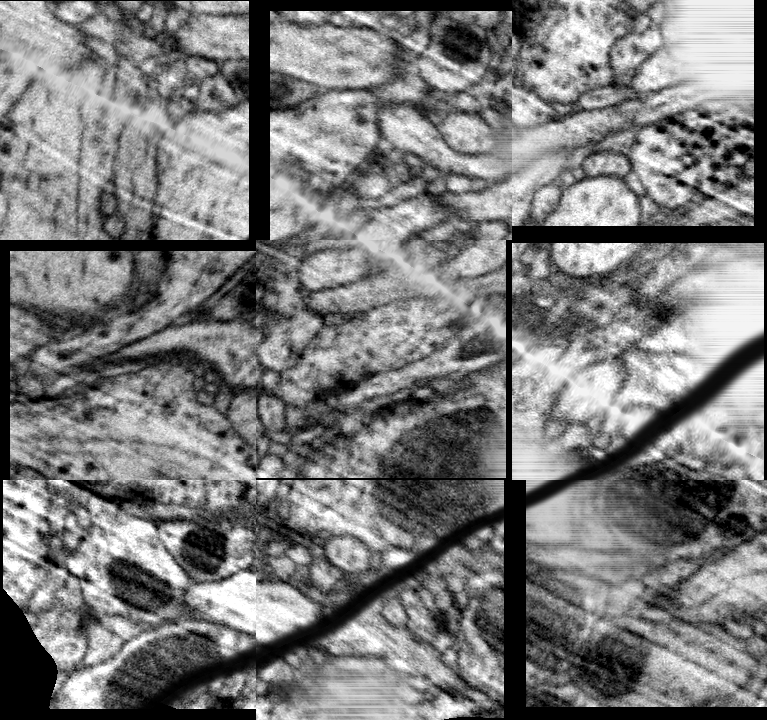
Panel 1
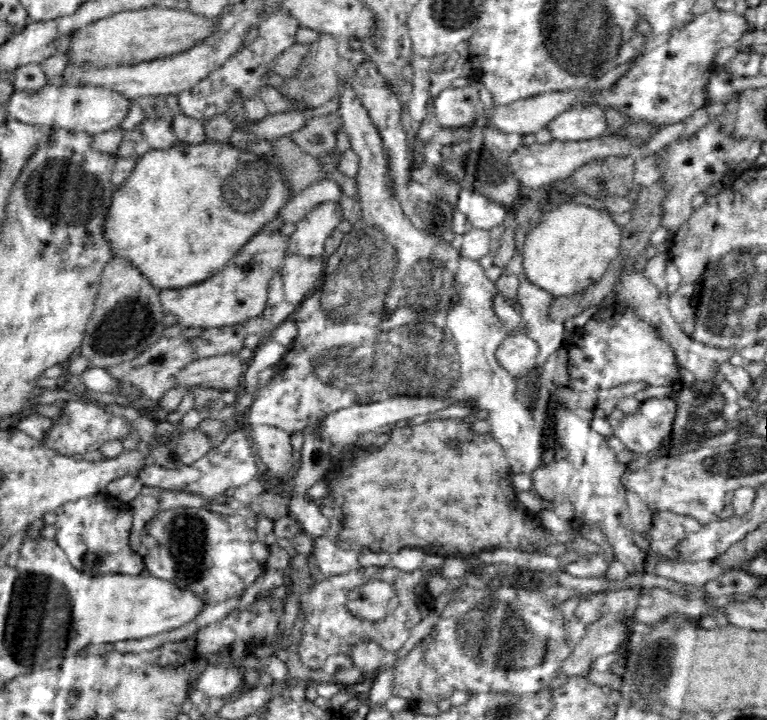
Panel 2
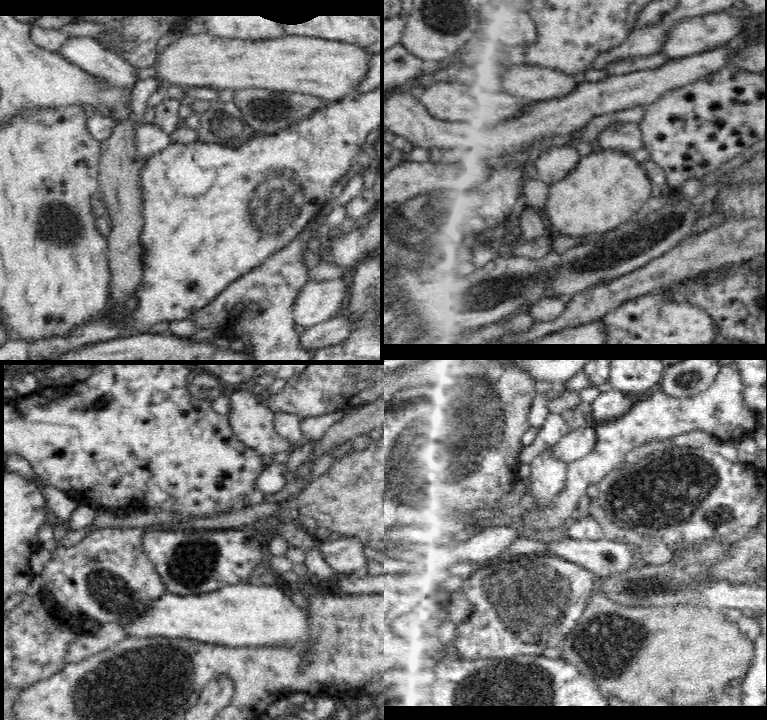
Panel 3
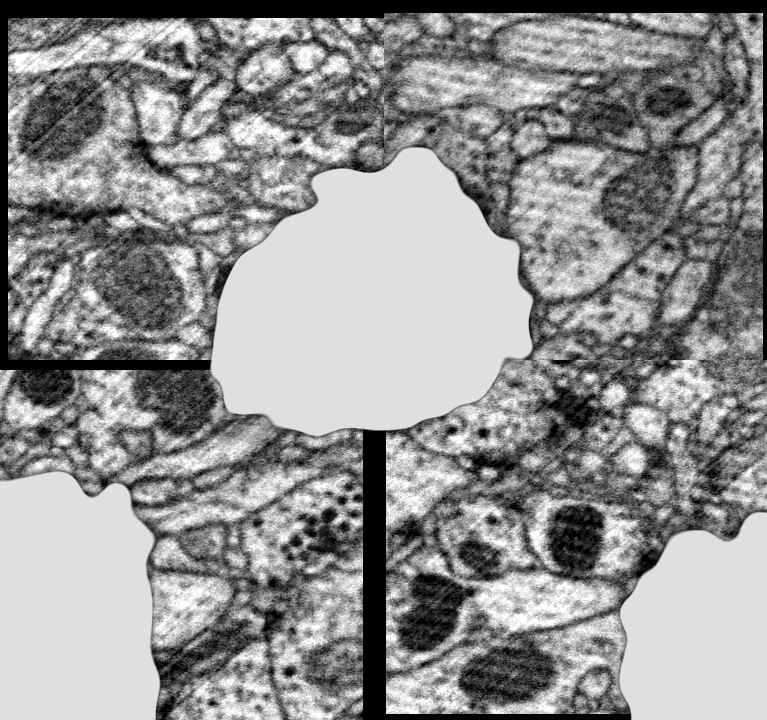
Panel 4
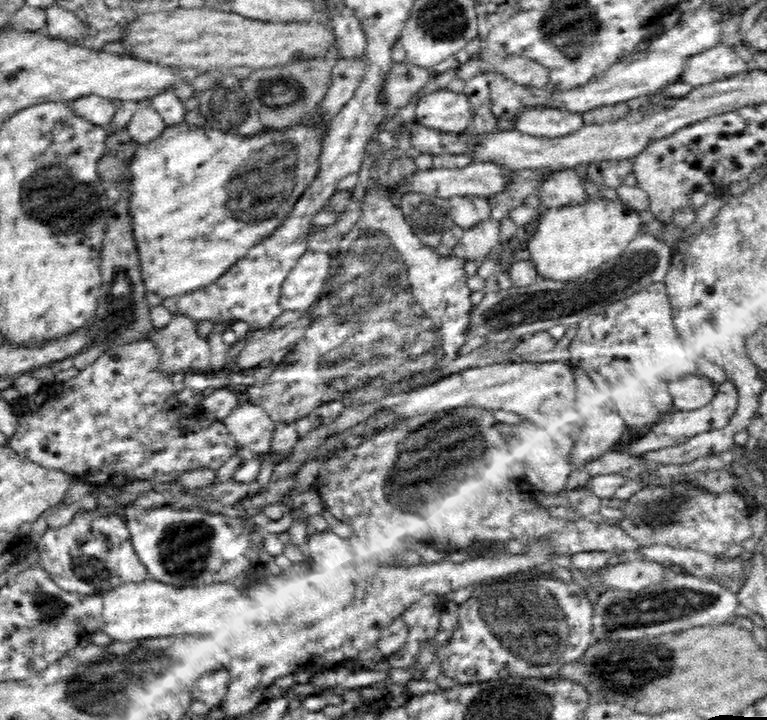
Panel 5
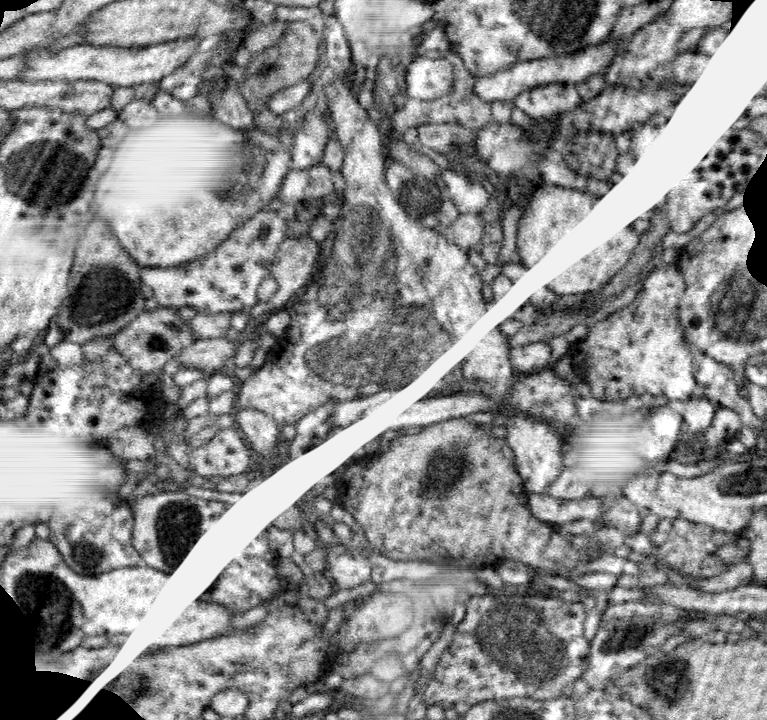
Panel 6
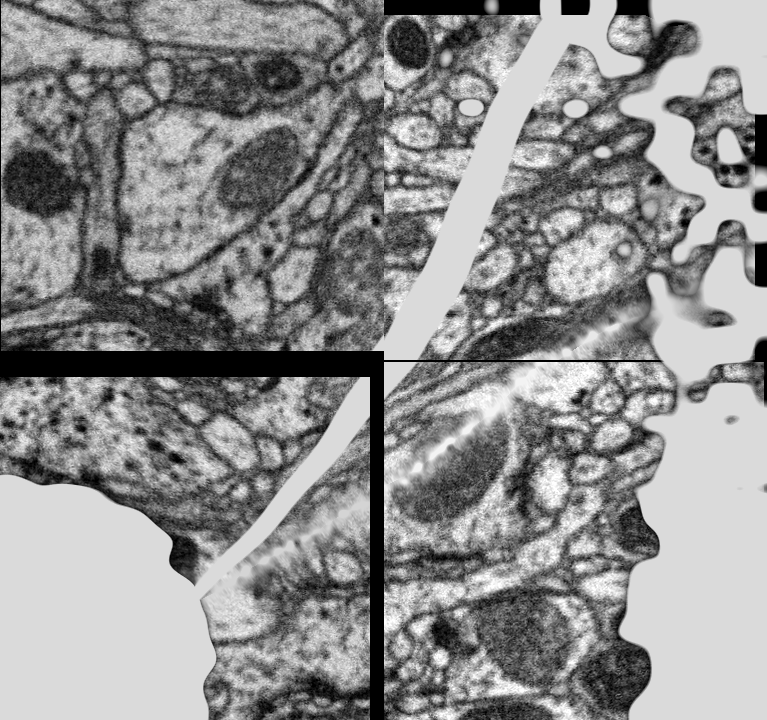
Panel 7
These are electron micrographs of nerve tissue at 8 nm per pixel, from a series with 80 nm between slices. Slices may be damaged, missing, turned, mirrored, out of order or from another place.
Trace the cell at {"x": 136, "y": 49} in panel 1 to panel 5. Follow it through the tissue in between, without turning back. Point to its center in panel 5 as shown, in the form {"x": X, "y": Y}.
{"x": 63, "y": 24}

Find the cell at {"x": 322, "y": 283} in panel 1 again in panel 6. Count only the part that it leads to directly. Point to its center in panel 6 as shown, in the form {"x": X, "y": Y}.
{"x": 292, "y": 270}

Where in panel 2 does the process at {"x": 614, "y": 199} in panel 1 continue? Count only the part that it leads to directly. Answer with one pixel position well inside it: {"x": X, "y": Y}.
{"x": 566, "y": 254}

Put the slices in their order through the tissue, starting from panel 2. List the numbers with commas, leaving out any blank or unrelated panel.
2, 6, 4, 5, 7, 3, 1

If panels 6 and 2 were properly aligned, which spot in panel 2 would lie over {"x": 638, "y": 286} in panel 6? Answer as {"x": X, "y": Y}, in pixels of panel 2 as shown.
{"x": 630, "y": 278}

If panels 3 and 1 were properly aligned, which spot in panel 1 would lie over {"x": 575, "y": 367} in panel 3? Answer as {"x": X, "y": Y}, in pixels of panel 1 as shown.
{"x": 585, "y": 417}

